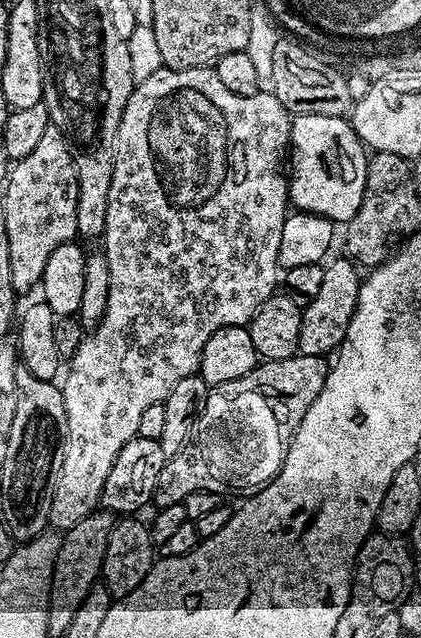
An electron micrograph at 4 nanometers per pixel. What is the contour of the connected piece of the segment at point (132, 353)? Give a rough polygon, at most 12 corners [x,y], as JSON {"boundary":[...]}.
{"boundary":[[135,84],[50,525],[280,285],[292,115]]}

